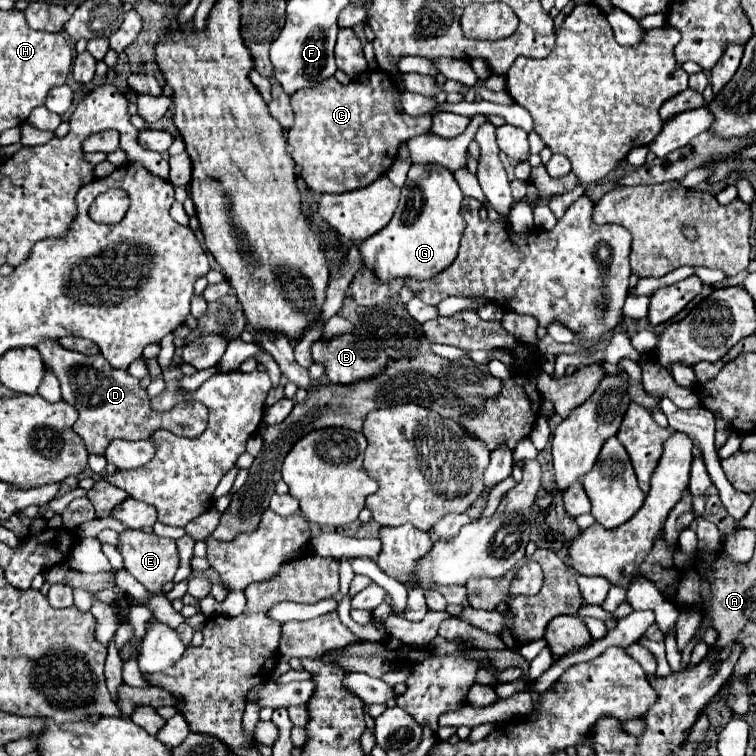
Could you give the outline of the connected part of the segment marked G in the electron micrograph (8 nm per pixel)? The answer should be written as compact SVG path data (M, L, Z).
M412 164L402 186L400 204L388 228L382 228L376 236L370 236L360 244L364 264L384 282L392 278L426 280L440 274L454 262L466 228L464 218L460 216L462 198L462 190L448 168Z

